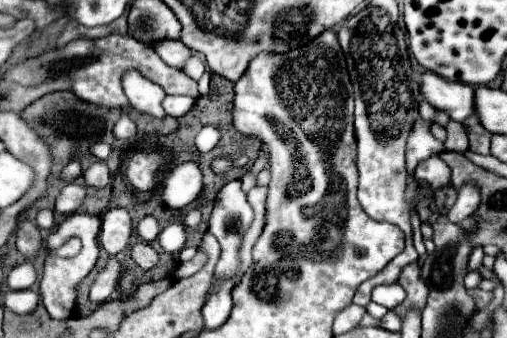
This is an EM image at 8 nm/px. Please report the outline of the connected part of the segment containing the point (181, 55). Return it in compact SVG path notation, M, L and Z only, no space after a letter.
M162 39L158 43L152 43L152 47L158 53L158 57L170 67L180 69L184 65L184 61L190 57L190 49L176 39Z

